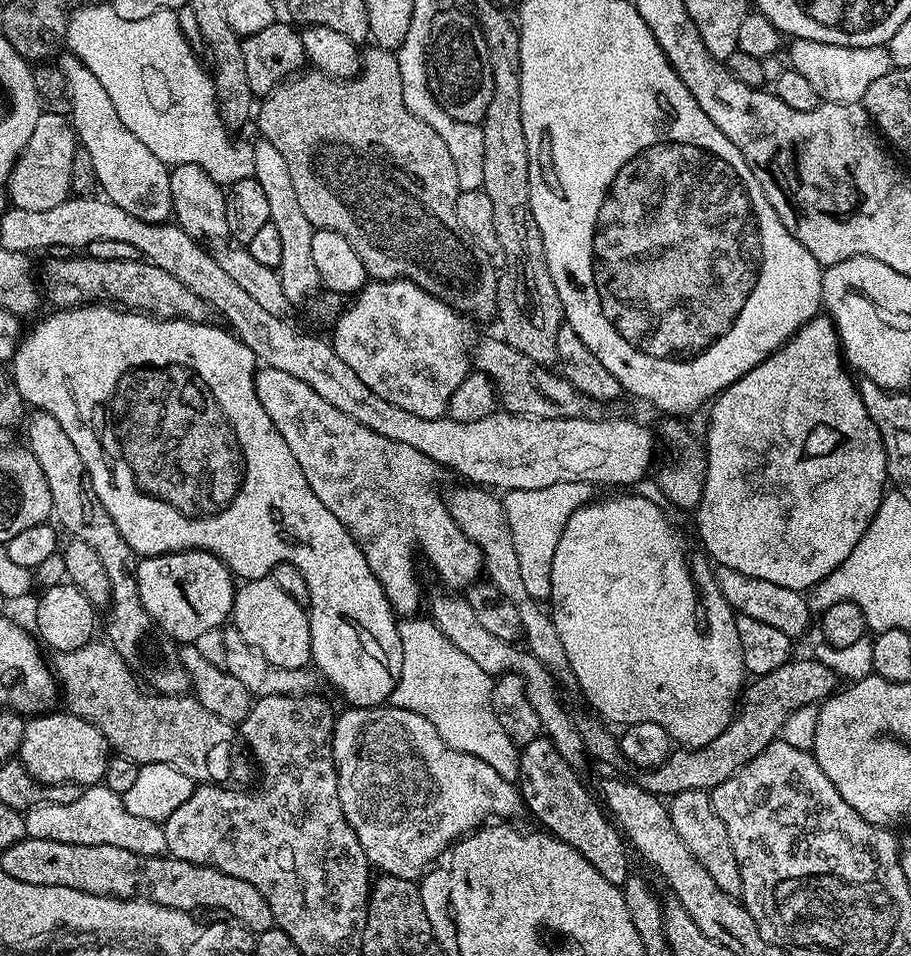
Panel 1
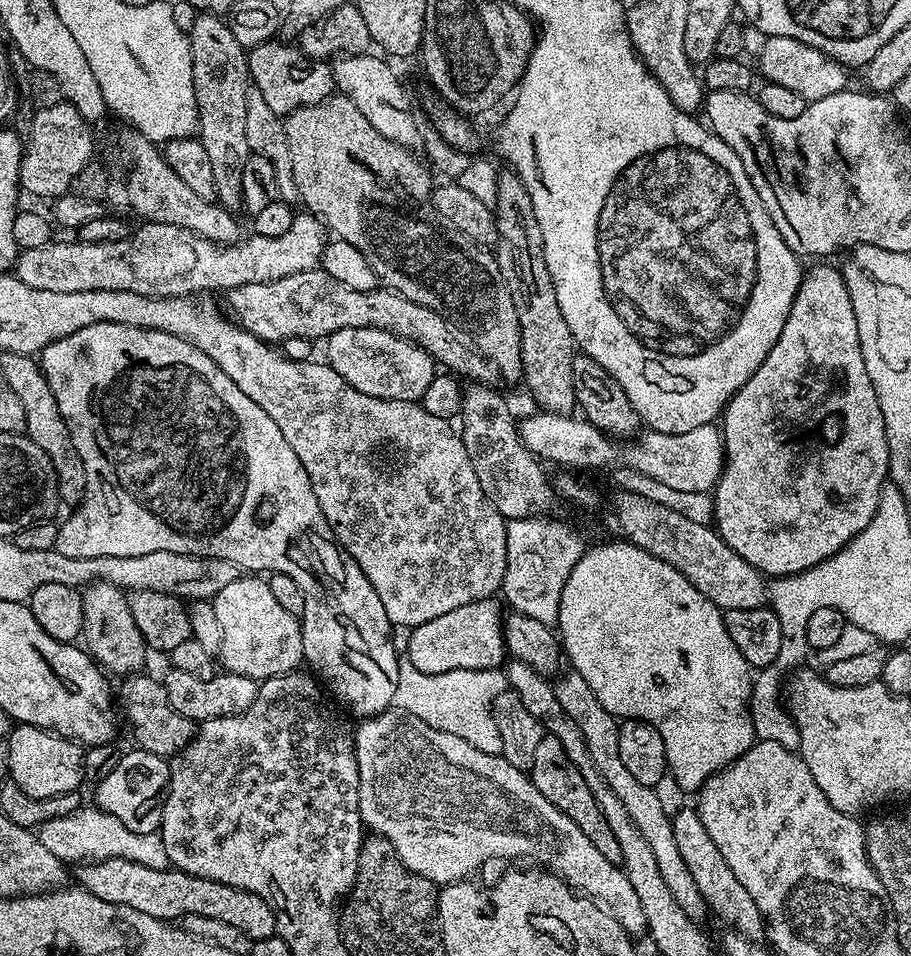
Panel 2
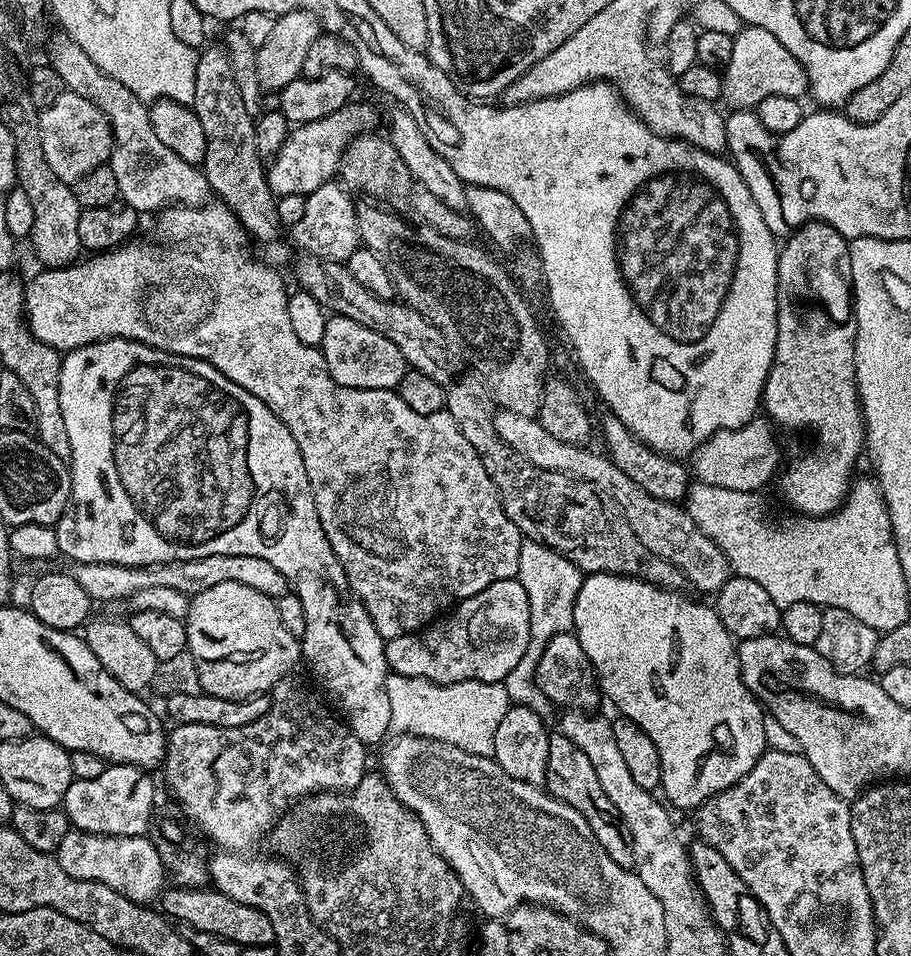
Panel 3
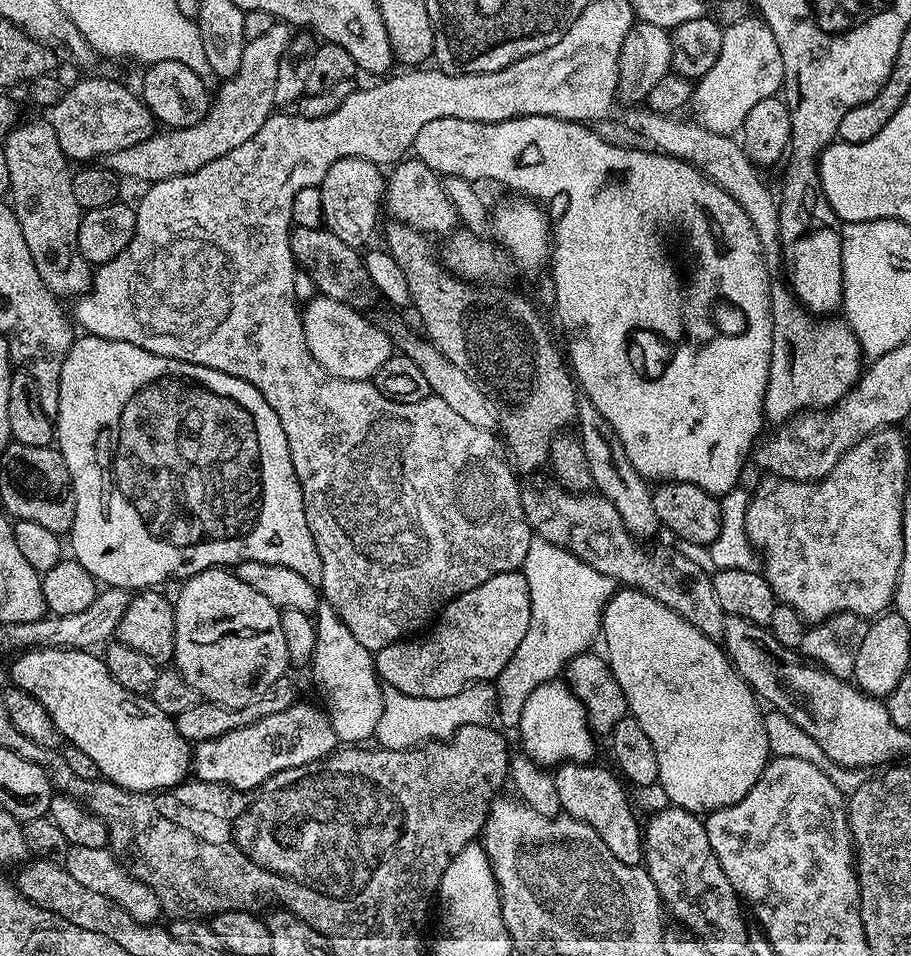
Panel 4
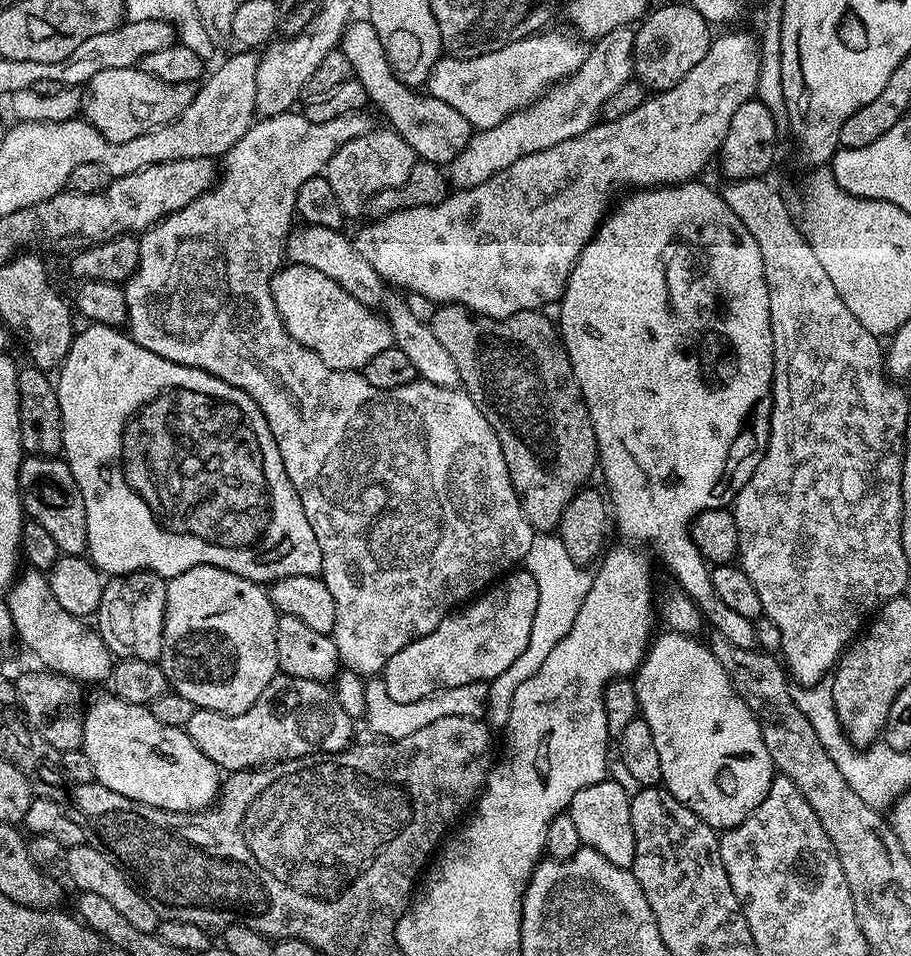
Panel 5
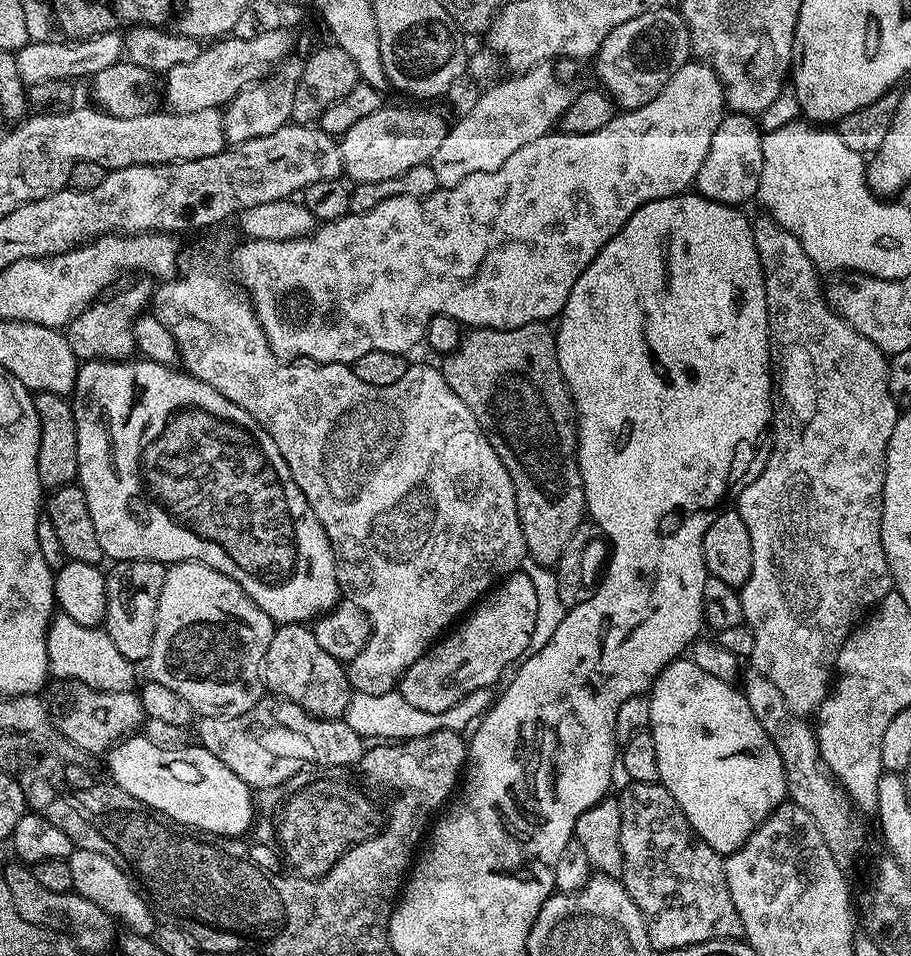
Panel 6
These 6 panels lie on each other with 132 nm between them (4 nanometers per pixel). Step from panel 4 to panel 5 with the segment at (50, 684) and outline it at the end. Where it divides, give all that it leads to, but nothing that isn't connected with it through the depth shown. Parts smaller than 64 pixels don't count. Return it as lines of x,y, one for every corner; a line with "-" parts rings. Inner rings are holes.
107,694
87,707
84,715
84,742
82,751
94,765
95,783
118,794
155,808
176,812
203,812
212,807
221,795
222,770
188,736
184,728
166,726
154,718
151,707
119,700

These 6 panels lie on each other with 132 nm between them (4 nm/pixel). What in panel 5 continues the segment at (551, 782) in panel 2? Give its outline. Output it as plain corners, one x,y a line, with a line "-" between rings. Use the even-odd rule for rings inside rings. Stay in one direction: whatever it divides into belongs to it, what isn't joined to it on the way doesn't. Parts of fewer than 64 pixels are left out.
605,778
578,790
568,803
567,815
578,830
581,845
598,850
606,862
631,869
634,862
634,826
630,826
630,792
618,781

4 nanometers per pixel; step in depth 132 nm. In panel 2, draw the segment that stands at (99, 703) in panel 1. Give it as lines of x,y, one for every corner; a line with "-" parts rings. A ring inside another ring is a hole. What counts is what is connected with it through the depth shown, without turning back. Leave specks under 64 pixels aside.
137,674
121,679
118,684
118,708
128,719
128,728
132,731
135,747
150,754
171,758
181,752
196,734
197,725
190,718
178,714
166,698
166,690
159,679
149,674

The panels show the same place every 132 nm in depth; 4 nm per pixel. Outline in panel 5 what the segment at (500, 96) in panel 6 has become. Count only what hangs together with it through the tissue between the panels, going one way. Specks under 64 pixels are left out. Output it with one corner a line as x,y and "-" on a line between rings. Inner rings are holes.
631,27
615,28
610,34
599,37
593,48
587,49
580,69
567,80
559,81
535,100
528,108
510,114
498,126
473,131
468,145
450,165
450,184
453,189
473,188
514,166
518,158
558,146
566,138
578,138
595,127
601,119
604,105
623,84
629,83
634,76
632,62
632,41
634,32

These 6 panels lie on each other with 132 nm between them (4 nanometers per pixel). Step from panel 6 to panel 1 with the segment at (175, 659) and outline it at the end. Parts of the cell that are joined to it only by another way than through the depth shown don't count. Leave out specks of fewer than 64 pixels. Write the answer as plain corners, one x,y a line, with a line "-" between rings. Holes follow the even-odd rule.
252,578
244,583
236,589
230,617
231,627
236,628
238,634
242,634
242,638
258,649
270,664
283,668
309,667
312,639
305,605
294,602
294,598
285,594
270,578

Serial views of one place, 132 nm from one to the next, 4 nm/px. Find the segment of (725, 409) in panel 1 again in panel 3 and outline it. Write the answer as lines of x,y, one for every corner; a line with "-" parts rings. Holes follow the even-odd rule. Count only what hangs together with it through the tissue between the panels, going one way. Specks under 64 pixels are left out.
810,220
807,224
797,228
791,236
783,241
779,249
778,258
778,286
776,287
776,349
772,365
768,371
768,377
764,383
764,395
762,397
762,408
766,413
767,419
773,425
784,428
808,428
812,435
812,453
809,456
800,456
797,460
787,461
786,467
779,473
778,485
780,492
784,495
784,500
793,508
793,513
806,516
829,516
835,512
845,501
849,487
853,483
854,474
852,467
856,464
856,459
861,459
865,451
865,429
864,429
864,410
860,406
860,394
856,389
856,313
854,311
854,301
852,299
852,271
850,270
850,250
849,241
845,240
838,230
834,230
832,224
823,224
821,220

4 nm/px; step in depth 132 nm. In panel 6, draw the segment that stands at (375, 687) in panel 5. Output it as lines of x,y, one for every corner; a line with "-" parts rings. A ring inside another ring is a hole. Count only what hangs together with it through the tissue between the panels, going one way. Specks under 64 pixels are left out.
491,687
476,689
466,694
461,701
443,710
441,713
431,713
418,710
402,698
399,691
393,690
386,694
362,694
353,692
350,698
350,706
346,713
346,719
350,730
363,736
368,742
416,742
420,736
428,735
434,731
454,731
463,733
464,728
471,729
492,706
494,692

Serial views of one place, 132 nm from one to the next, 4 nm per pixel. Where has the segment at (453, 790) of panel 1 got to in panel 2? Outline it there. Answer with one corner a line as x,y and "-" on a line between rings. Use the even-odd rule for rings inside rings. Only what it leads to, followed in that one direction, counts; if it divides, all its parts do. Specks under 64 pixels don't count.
399,710
380,712
376,716
361,719
359,724
360,729
358,727
355,729
354,739
356,741
356,761
358,762
358,782
360,783
358,786
360,819
369,833
386,837
390,842
390,846
394,846
400,861
414,874
431,880
437,886
443,886
455,884
458,880
469,879
473,875
471,872
476,868
476,860
520,860
516,862
533,860
536,863
533,865
539,866
541,869
551,872
552,875
565,880
577,892
599,901
603,907
611,912
612,917
623,926
625,932
640,934
645,931
646,914
642,914
642,902
638,902
638,893
635,892
634,886
630,886
630,878
626,878
623,867
620,864
610,863
595,848
594,842
590,842
590,838
586,838
586,834
582,834
582,830
578,830
578,826
574,826
574,822
570,822
570,818
566,818
566,814
562,814
562,810
558,810
558,806
546,802
546,798
542,798
538,786
534,786
531,775
525,769
510,766
510,762
506,762
503,756
486,754
482,750
470,746
470,742
457,738
455,734
446,734
442,730
434,730
434,726
426,726
426,722
422,722
422,718
414,718
414,714
409,712

